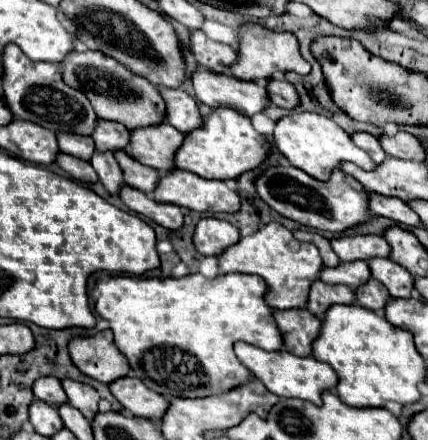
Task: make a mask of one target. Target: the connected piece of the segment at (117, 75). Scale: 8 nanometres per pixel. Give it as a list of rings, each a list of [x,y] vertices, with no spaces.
[[[71,50],[63,62],[61,62],[61,74],[67,86],[83,92],[91,106],[95,108],[95,114],[105,120],[119,120],[121,124],[131,128],[157,124],[163,120],[163,98],[159,96],[159,88],[147,82],[145,78],[131,74],[125,66],[121,66],[111,56],[105,56],[103,52],[77,52]]]

